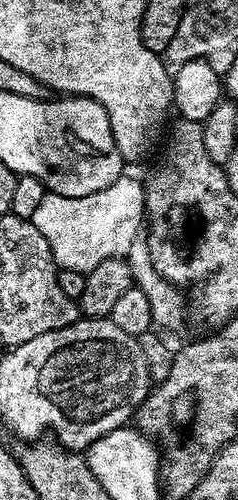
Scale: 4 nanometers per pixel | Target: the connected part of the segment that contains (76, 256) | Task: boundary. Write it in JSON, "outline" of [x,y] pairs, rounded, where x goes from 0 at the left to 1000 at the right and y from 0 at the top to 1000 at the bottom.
{"outline":[[[517,348],[466,372],[353,396],[197,386],[134,444],[202,478],[231,528],[256,538],[378,544],[445,516],[542,510],[555,484],[588,468],[609,438],[613,380],[592,358]]]}

